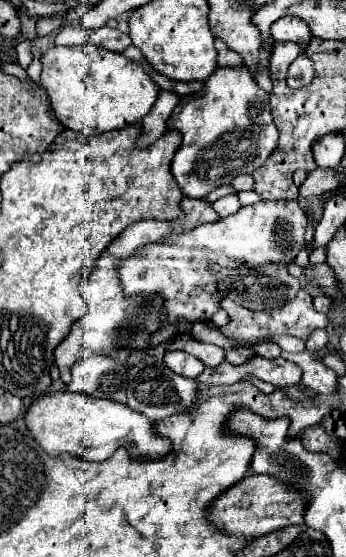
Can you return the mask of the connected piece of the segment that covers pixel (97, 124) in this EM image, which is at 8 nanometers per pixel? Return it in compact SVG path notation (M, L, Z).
M85 43L81 47L51 47L41 55L41 63L43 63L41 85L47 89L51 97L55 115L67 129L79 131L83 135L97 135L141 123L141 119L151 111L159 95L157 83L151 81L151 77L145 73L139 61L127 59L121 53L97 47L93 43Z

